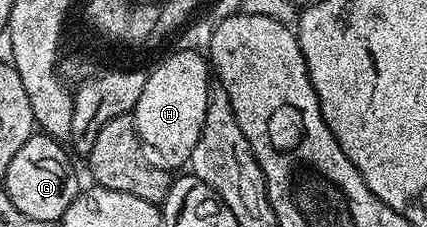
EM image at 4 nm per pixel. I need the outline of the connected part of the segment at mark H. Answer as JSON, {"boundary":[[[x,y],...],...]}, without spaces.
{"boundary":[[[180,47],[180,49],[176,51],[176,53],[169,54],[168,57],[165,58],[164,61],[161,62],[155,70],[150,70],[150,72],[147,73],[147,78],[145,79],[145,88],[143,88],[141,91],[141,99],[137,99],[137,103],[135,104],[135,108],[133,110],[133,116],[135,118],[135,130],[137,131],[137,135],[139,136],[139,140],[143,142],[144,146],[146,146],[146,148],[150,150],[152,154],[154,154],[153,152],[155,152],[156,155],[160,157],[160,159],[158,158],[158,160],[162,162],[162,164],[166,166],[168,170],[179,171],[175,169],[181,168],[182,165],[184,168],[184,166],[186,166],[188,162],[190,162],[191,156],[193,155],[193,147],[197,147],[197,139],[201,139],[201,135],[203,134],[203,128],[205,127],[205,111],[207,110],[207,107],[209,105],[212,88],[213,73],[209,68],[208,58],[204,56],[202,52],[186,47]]]}

